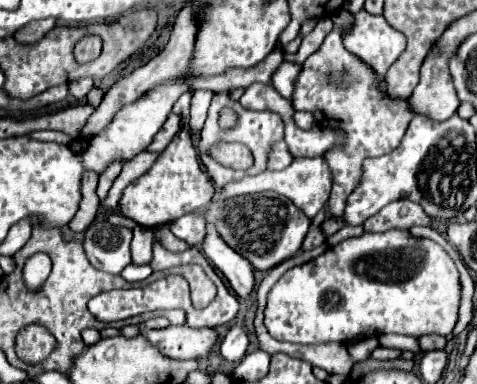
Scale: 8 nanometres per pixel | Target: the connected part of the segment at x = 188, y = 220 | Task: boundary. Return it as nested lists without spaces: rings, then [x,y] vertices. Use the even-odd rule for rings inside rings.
[[[186,214],[178,220],[174,220],[172,224],[168,224],[172,234],[186,240],[190,246],[196,244],[200,246],[204,242],[204,236],[206,236],[206,222],[202,216],[198,214]]]

